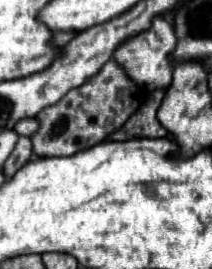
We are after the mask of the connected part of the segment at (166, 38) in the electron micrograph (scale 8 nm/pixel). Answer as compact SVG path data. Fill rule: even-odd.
M154 18L152 28L126 40L116 52L114 52L114 60L118 64L122 64L126 68L126 72L130 72L130 78L144 88L166 88L172 82L172 72L174 72L174 58L172 52L176 48L176 32L174 26L170 22L166 22L164 18Z

